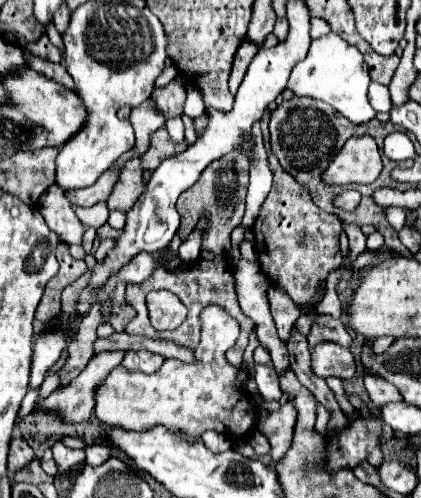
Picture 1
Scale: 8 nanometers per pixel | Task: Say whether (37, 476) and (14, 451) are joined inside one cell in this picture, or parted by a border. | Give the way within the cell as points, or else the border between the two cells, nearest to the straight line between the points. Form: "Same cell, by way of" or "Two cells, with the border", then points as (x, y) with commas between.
Two cells, with the border (14, 475), (21, 468), (28, 466), (29, 462), (31, 462), (31, 460), (33, 460), (35, 456)

